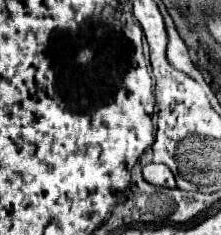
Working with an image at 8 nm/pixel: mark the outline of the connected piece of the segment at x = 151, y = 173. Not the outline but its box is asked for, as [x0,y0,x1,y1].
[143,163,175,189]

